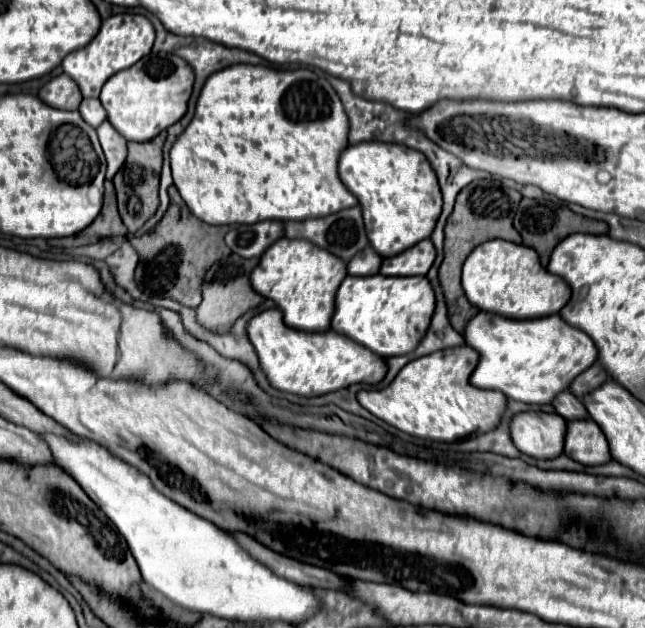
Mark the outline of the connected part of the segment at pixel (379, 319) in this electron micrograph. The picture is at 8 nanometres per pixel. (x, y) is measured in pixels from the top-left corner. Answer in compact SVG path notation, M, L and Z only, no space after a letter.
M348 275L336 295L332 329L372 349L380 357L406 355L424 339L436 309L436 295L426 277L352 277Z

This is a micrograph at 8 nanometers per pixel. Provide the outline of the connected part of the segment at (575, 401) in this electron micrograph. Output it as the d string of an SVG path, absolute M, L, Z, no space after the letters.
M570 391L560 393L552 401L552 405L554 405L556 413L560 413L568 421L572 421L572 419L588 419L588 413L586 413L584 403L576 395L570 395Z

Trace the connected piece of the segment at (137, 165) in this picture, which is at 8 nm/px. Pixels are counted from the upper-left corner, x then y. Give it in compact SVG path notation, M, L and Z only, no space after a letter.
M162 131L158 137L146 143L128 143L128 159L120 167L120 171L114 175L114 187L118 197L118 211L128 227L128 233L136 233L158 209L158 181L160 181L160 169L162 169L162 145L166 141L166 131Z

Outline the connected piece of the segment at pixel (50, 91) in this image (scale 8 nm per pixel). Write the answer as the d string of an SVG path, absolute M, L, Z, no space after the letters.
M64 73L54 77L50 83L46 83L42 89L40 89L40 99L44 103L48 103L50 107L56 107L56 109L68 109L68 111L74 111L78 109L80 101L82 101L82 95L80 95L80 89L78 85L66 77Z

